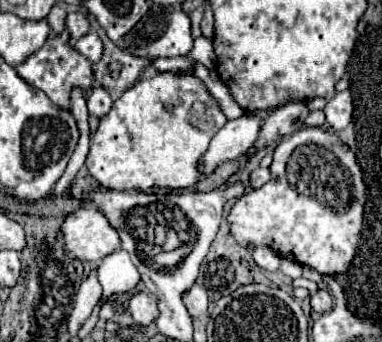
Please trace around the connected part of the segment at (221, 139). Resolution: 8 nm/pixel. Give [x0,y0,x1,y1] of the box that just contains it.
[197,116,261,176]

